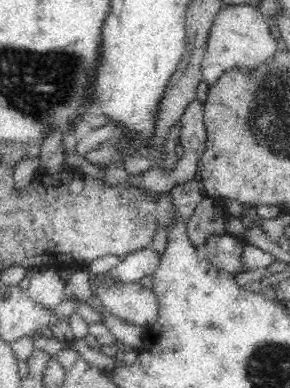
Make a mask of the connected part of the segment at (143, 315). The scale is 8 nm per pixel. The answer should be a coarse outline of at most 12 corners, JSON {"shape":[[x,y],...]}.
{"shape":[[139,282],[109,284],[103,309],[145,328],[158,318],[157,294]]}

